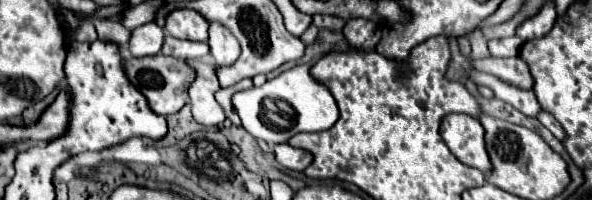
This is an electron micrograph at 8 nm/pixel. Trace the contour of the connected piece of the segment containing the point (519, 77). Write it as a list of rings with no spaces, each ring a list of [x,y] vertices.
[[[519,55],[509,57],[509,59],[489,57],[489,59],[481,59],[481,61],[473,61],[473,67],[477,71],[491,73],[491,75],[495,75],[511,85],[521,87],[521,89],[533,87],[533,79],[531,79],[531,73],[527,71],[527,63],[523,63],[523,59]]]

